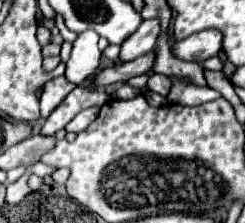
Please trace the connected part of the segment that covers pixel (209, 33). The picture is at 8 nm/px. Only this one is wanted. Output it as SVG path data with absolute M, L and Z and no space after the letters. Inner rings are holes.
M202 30L184 40L176 40L172 44L172 54L182 60L204 62L210 56L216 56L222 50L222 32L218 30Z

